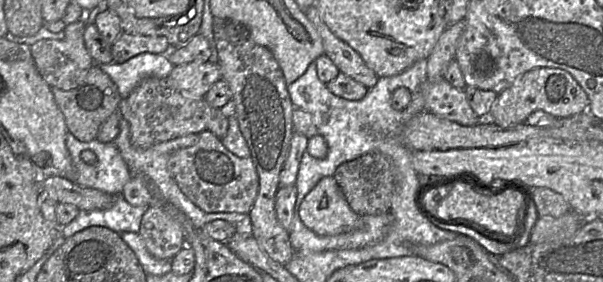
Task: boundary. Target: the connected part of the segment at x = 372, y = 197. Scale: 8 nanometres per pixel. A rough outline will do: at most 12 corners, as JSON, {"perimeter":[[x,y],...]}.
{"perimeter":[[369,152],[333,178],[360,217],[391,211],[394,160]]}

